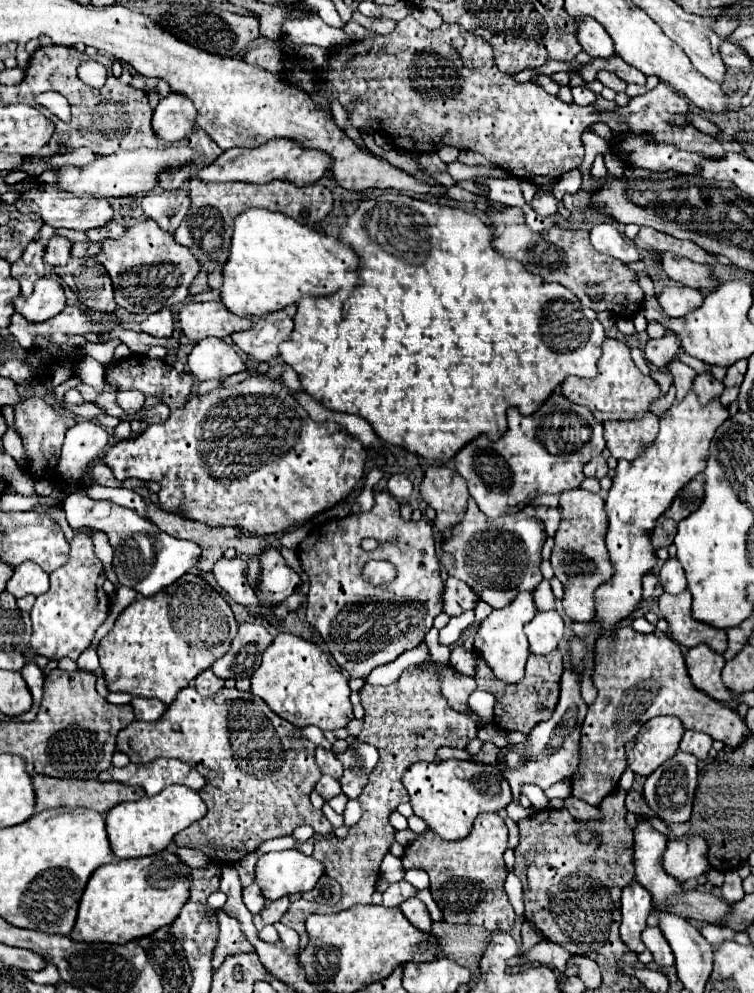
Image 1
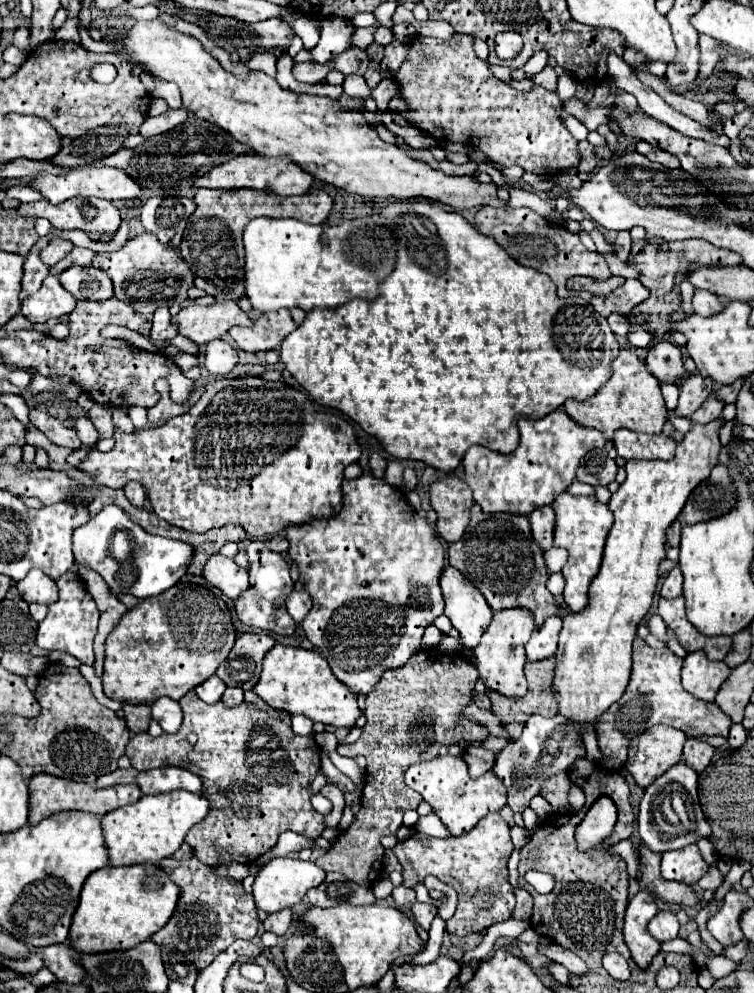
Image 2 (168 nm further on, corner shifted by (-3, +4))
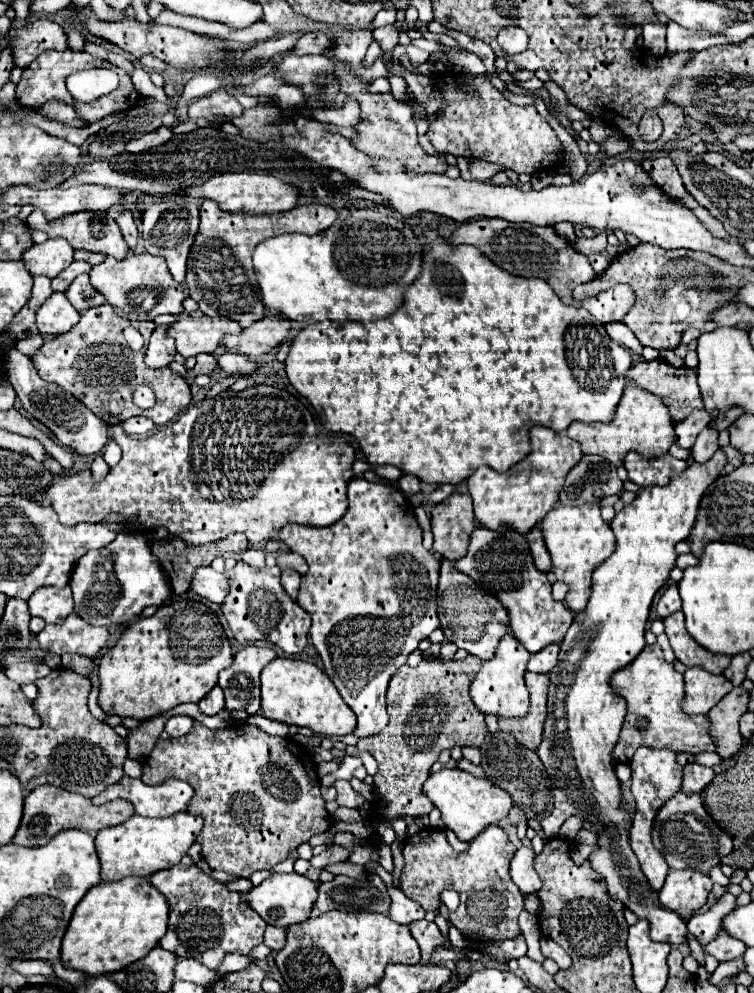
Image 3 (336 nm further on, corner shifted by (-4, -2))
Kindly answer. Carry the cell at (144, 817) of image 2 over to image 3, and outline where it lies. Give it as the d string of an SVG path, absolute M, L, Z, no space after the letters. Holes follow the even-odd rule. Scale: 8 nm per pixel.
M178 812L168 818L144 818L140 814L130 816L118 826L102 828L96 836L96 852L102 864L102 880L114 882L126 876L152 876L158 870L170 868L182 860L186 850L194 844L202 830L202 816L190 812Z

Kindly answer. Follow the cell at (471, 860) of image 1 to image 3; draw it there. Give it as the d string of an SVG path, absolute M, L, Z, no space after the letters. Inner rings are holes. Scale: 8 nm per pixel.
M490 824L486 826L468 846L466 852L456 852L448 840L444 830L436 830L436 828L424 828L418 834L410 836L402 848L404 854L404 870L400 876L400 890L416 900L424 910L436 910L436 906L440 906L440 892L442 890L456 890L460 894L460 906L456 912L452 912L448 916L448 920L462 932L462 936L466 940L472 942L502 942L506 938L514 938L518 934L518 914L524 908L524 896L520 892L520 888L512 882L510 874L508 874L508 866L510 860L514 856L516 848L514 844L508 840L508 834L496 826Z

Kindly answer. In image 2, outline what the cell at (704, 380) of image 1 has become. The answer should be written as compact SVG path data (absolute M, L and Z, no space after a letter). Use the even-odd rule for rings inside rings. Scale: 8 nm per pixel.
M711 394L705 402L703 402L703 406L691 416L691 420L693 422L699 422L699 424L707 424L709 420L717 420L719 416L721 416L721 410L723 410L723 402L719 402L717 398L715 398L715 394Z

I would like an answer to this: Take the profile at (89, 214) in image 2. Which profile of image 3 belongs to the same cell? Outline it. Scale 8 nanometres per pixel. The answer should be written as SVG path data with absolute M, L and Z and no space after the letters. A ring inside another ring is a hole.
M34 210L26 224L32 228L32 230L42 230L48 234L48 238L66 238L70 242L72 248L82 248L82 250L90 250L90 252L102 252L102 254L108 254L108 256L114 256L118 260L122 260L128 252L128 246L122 238L122 232L118 228L118 224L106 214L106 212L94 212L94 210L84 210L84 212L74 212L70 216L62 216L58 220L46 220L44 212L42 210Z

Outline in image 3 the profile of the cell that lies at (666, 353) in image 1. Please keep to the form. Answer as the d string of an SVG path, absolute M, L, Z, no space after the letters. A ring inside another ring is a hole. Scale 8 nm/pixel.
M656 358L652 362L638 362L626 372L626 378L632 378L638 386L660 396L674 422L690 414L694 408L704 408L696 374L688 368L676 368L662 358Z

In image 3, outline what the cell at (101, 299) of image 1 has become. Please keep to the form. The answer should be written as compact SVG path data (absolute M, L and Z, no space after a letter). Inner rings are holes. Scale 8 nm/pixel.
M80 274L64 294L80 314L86 312L92 306L106 304L106 298L98 290L92 288L92 284L88 280L88 274Z

